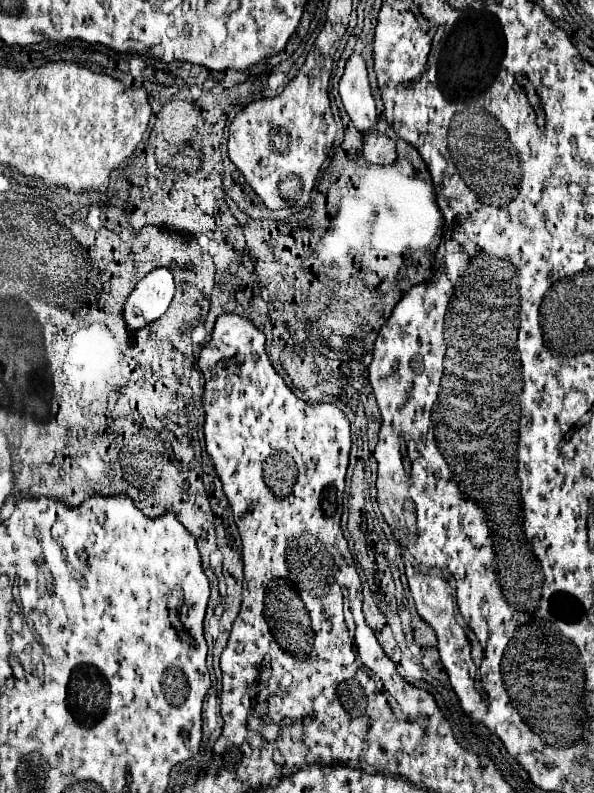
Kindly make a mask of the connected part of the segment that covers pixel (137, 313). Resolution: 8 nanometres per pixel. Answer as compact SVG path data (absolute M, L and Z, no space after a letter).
M166 267L154 269L150 275L138 281L136 289L130 293L124 307L126 325L132 327L132 331L136 331L160 319L170 307L174 291L176 285L172 273Z

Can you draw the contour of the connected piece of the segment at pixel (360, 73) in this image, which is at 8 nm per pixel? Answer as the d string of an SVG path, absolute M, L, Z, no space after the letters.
M354 51L352 57L348 59L344 75L340 77L338 91L340 91L340 99L344 103L344 109L350 115L356 129L360 129L364 133L368 129L372 129L378 121L378 115L376 115L374 99L370 95L366 63L358 51Z

